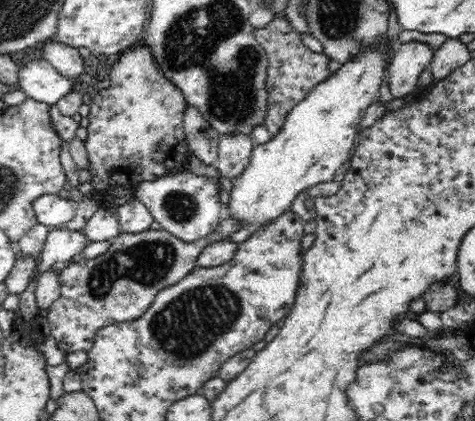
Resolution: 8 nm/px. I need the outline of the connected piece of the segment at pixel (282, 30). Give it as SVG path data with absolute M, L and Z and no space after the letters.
M274 16L263 29L254 29L259 47L266 51L268 58L267 81L268 109L263 121L270 135L277 135L285 123L287 114L293 110L307 95L325 81L332 73L329 68L330 58L321 53L313 53L303 45L302 35L295 31L287 18Z

